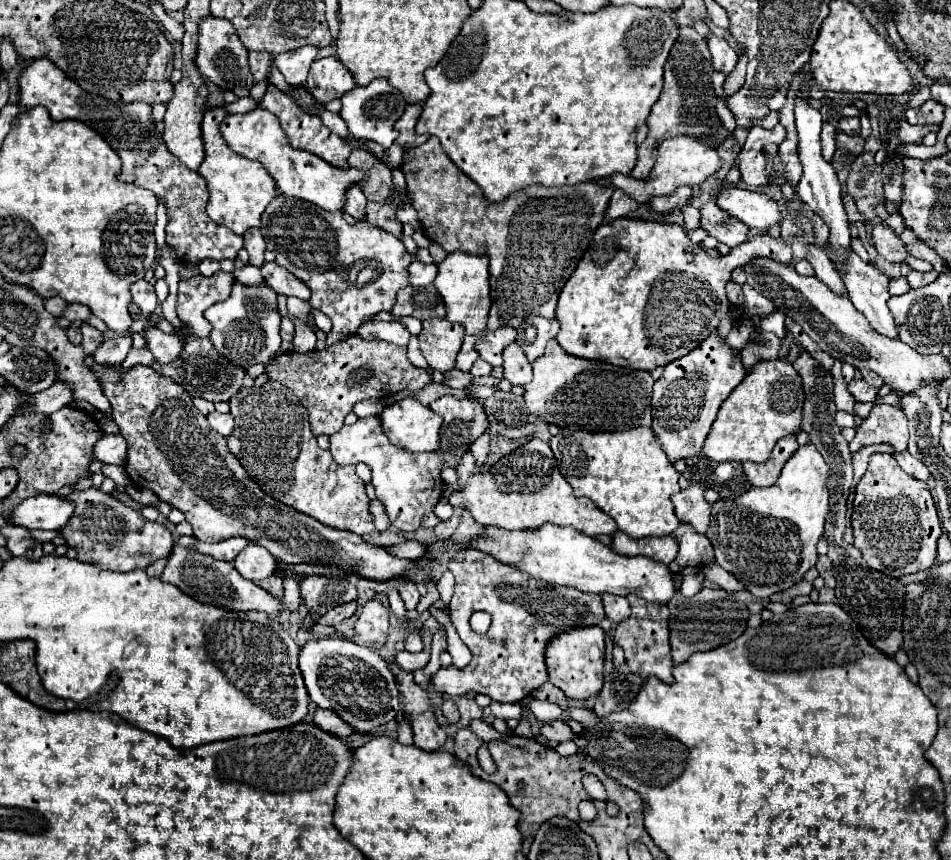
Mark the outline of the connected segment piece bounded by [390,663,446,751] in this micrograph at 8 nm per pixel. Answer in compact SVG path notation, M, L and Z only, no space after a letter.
M396 663L390 669L398 679L400 693L404 695L404 719L412 725L414 745L424 751L438 751L446 741L446 733L436 723L428 693L414 683L412 673L402 671Z

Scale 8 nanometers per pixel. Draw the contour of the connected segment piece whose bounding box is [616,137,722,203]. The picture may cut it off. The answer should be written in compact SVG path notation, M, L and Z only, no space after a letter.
M672 137L658 145L658 159L656 159L656 165L654 165L648 181L636 181L630 175L616 175L616 187L622 189L624 193L628 193L638 203L644 203L652 197L668 195L680 185L700 185L710 175L714 175L720 167L722 167L722 163L720 163L720 157L716 155L716 149L700 143L694 137Z

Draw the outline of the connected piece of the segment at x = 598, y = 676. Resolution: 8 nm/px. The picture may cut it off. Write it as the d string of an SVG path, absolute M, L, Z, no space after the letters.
M600 625L580 627L558 633L548 641L544 655L548 669L548 681L564 691L570 699L588 699L602 689L602 667L604 667L604 631Z

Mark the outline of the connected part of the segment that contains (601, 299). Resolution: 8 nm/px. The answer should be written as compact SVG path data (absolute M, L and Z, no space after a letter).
M616 219L612 223L604 223L594 233L592 245L558 297L556 317L560 321L560 333L556 335L556 341L574 357L604 361L638 371L654 371L656 367L668 365L696 349L700 341L718 327L730 307L724 285L730 281L732 269L752 261L754 257L772 257L790 265L792 249L784 239L772 239L764 233L734 247L726 257L712 259L700 245L690 243L686 231L678 225L640 219Z

